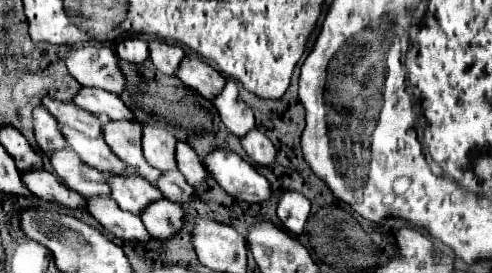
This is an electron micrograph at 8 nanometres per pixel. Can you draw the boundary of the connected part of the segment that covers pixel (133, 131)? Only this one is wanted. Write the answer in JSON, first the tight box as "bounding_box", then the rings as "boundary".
{"bounding_box":[102,120,160,184],"boundary":[[[110,120],[102,126],[102,136],[110,150],[126,164],[130,166],[138,176],[146,178],[150,184],[156,184],[160,178],[160,170],[152,168],[146,164],[142,148],[140,148],[140,138],[142,130],[138,122],[126,122],[126,120]]]}

